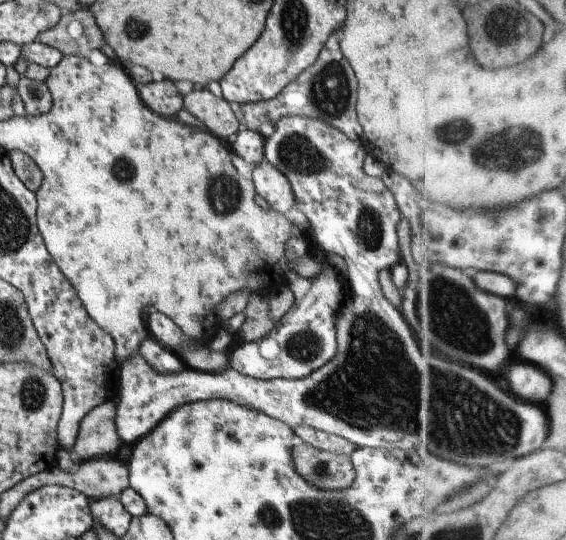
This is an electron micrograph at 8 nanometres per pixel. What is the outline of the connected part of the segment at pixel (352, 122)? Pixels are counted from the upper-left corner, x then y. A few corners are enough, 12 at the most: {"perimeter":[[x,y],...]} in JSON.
{"perimeter":[[333,31],[276,97],[241,105],[259,132],[283,117],[326,122],[361,142],[357,80]]}

